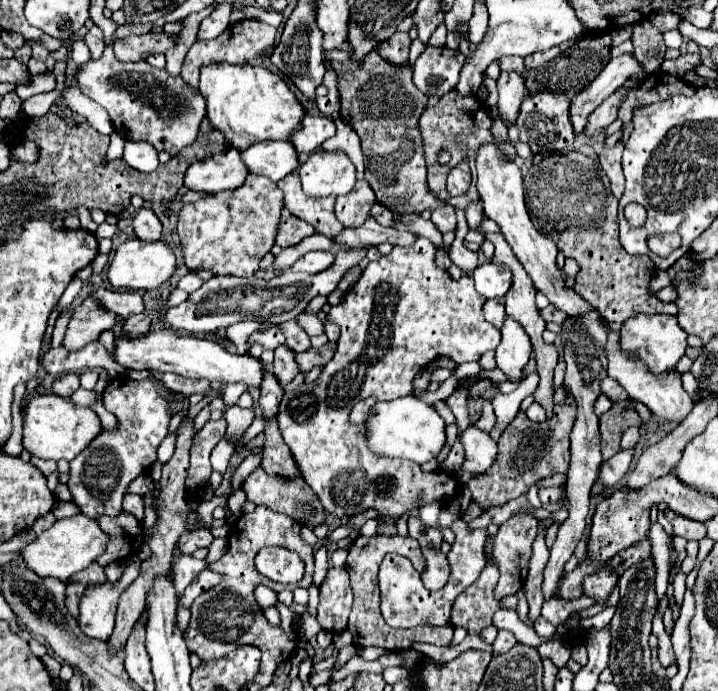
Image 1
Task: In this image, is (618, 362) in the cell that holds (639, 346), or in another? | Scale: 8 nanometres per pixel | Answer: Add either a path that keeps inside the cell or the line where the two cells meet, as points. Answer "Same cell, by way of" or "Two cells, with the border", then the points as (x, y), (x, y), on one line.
Two cells, with the border (620, 331), (620, 343), (623, 352), (630, 354), (632, 357), (639, 357), (640, 361), (643, 361), (649, 367), (649, 370), (652, 370), (652, 372)

